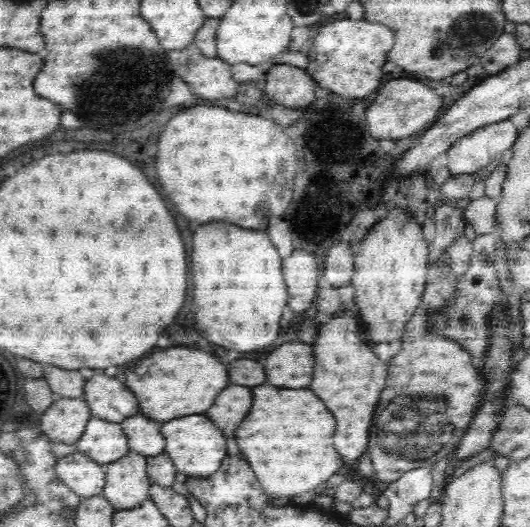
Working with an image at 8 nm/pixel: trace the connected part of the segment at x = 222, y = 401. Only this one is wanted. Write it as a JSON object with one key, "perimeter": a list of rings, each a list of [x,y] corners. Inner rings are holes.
{"perimeter":[[[230,385],[216,397],[216,405],[208,409],[208,417],[220,427],[220,431],[228,439],[228,455],[238,457],[238,445],[234,443],[234,431],[240,427],[242,419],[248,415],[252,407],[252,391],[248,387]]]}

